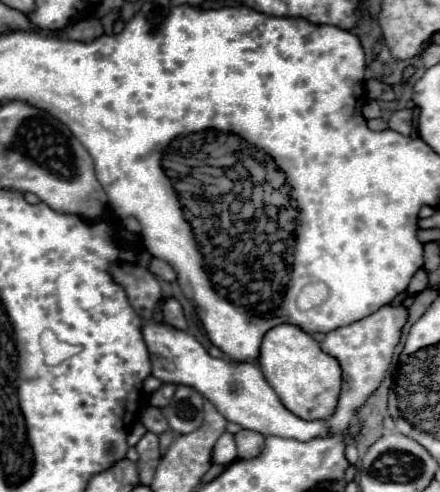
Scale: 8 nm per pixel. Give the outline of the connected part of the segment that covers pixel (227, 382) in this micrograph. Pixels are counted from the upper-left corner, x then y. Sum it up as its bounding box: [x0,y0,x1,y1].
[143,322,327,440]

